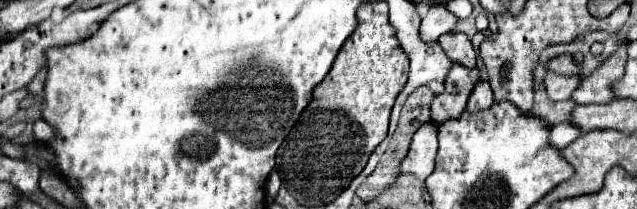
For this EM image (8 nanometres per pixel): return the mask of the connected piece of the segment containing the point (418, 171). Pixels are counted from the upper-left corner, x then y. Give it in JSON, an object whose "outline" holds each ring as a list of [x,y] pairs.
{"outline":[[[425,124],[421,130],[413,134],[411,148],[407,156],[401,160],[399,174],[413,174],[419,180],[427,180],[427,176],[435,170],[437,158],[437,126]]]}

